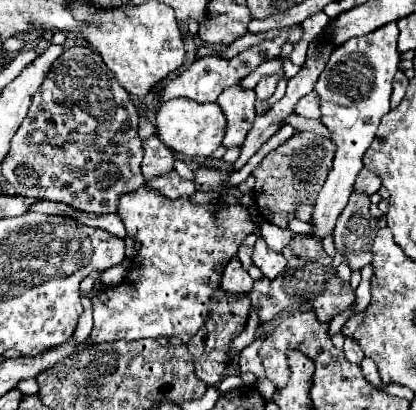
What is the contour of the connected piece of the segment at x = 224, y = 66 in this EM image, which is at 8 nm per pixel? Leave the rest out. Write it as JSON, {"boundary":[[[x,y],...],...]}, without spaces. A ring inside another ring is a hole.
{"boundary":[[[280,30],[278,34],[272,34],[268,40],[262,40],[260,44],[250,46],[248,50],[236,54],[236,56],[230,58],[230,60],[218,58],[218,56],[204,56],[204,58],[198,58],[186,72],[178,74],[174,80],[170,80],[170,82],[160,90],[158,100],[160,100],[160,102],[166,102],[166,100],[172,100],[172,98],[184,96],[184,98],[190,98],[190,100],[196,100],[196,102],[216,102],[218,94],[222,94],[224,88],[234,86],[234,84],[238,84],[240,80],[244,80],[244,78],[246,78],[252,70],[256,70],[262,62],[272,60],[272,58],[278,58],[278,56],[282,54],[282,46],[284,46],[286,40],[288,40],[288,32],[286,32],[286,30]]]}

